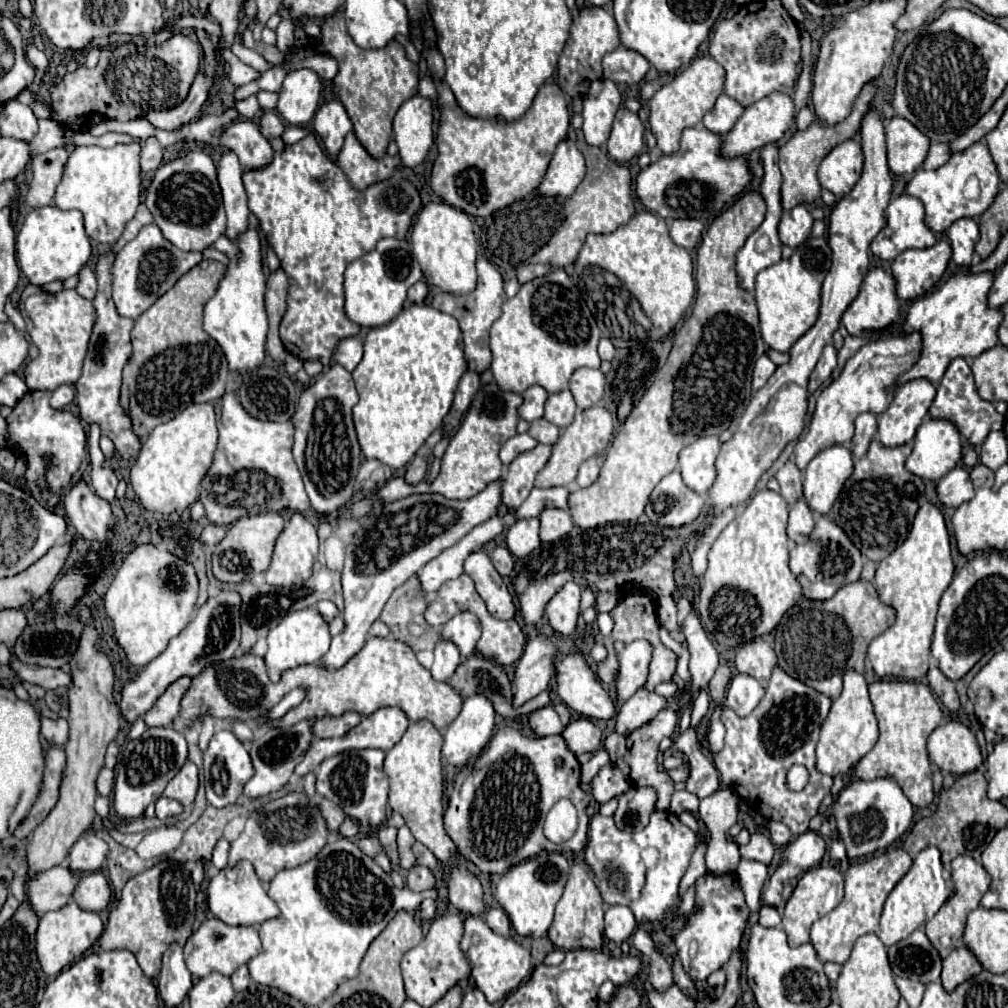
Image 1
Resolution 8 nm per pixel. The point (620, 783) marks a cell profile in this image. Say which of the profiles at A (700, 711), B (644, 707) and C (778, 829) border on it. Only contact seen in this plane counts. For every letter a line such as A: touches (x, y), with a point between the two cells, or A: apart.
A: apart
B: apart
C: apart

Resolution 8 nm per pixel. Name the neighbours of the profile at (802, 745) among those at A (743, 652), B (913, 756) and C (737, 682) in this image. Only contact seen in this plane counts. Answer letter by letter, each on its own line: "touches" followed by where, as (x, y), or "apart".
A: touches (771, 674)
B: apart
C: touches (752, 710)

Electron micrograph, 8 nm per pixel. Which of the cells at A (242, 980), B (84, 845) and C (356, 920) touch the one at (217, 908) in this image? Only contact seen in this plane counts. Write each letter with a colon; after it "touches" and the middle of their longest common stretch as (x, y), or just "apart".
A: apart
B: apart
C: touches (275, 904)

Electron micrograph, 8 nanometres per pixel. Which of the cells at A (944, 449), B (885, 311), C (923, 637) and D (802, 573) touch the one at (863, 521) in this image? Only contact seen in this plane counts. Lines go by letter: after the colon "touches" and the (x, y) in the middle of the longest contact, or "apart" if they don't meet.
A: touches (908, 470)
B: apart
C: touches (905, 537)
D: touches (849, 538)

